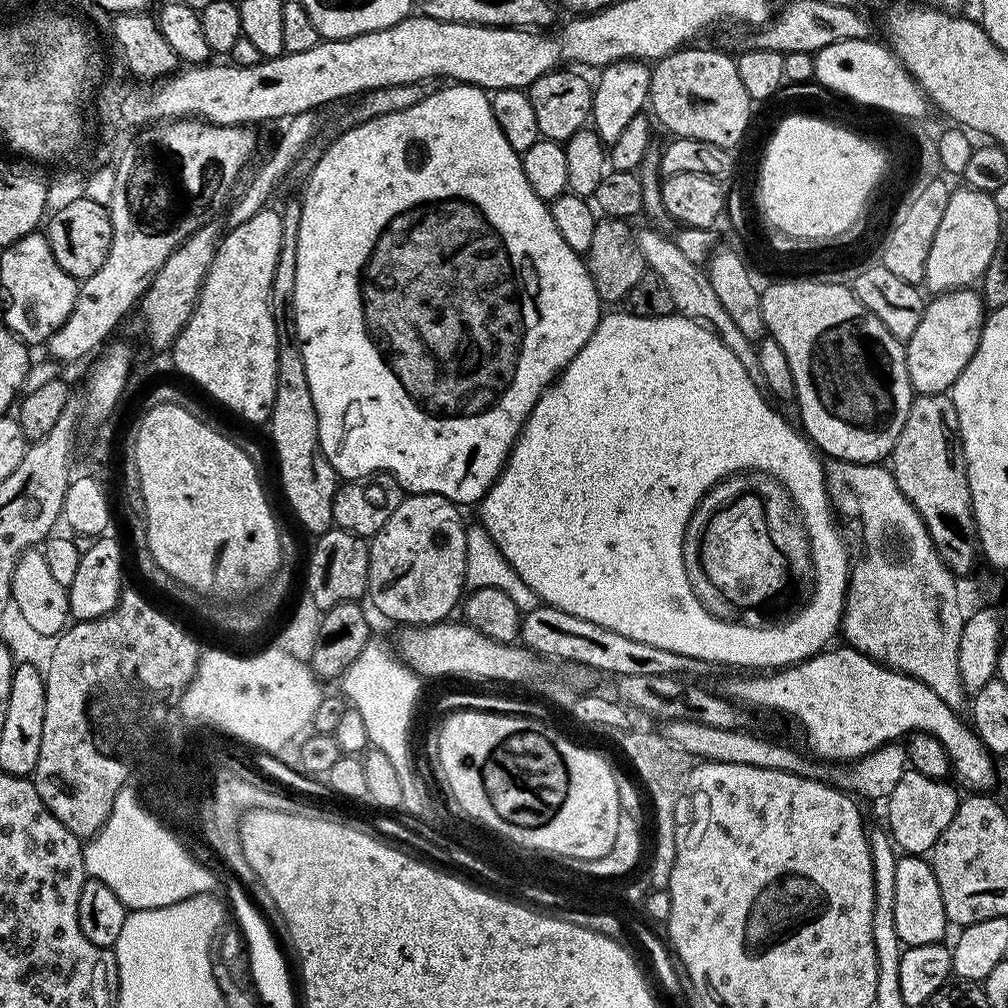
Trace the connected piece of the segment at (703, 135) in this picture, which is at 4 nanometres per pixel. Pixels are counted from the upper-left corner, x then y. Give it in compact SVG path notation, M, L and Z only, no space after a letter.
M684 46L655 61L648 98L650 112L666 131L676 138L714 142L729 150L744 136L754 102L738 78L735 59L716 48Z

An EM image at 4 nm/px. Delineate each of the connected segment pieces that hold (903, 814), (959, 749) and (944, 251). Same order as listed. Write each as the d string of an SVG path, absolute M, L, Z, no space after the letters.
M908 770L898 782L894 792L886 799L888 806L887 831L892 837L892 843L901 853L914 856L924 856L931 853L934 842L938 842L938 834L950 826L950 818L958 810L961 797L951 788L951 783L926 778L926 774L918 774Z
M847 646L829 647L827 650L820 652L817 656L812 656L808 660L802 661L800 664L791 665L783 670L773 671L771 674L752 674L749 680L732 680L728 684L726 689L726 695L729 700L741 705L752 708L765 708L768 712L781 712L784 716L793 716L798 723L804 727L804 736L808 739L807 751L811 753L813 757L819 758L824 762L849 762L859 759L861 756L866 756L874 751L876 748L881 748L884 744L890 744L899 741L901 738L907 737L909 733L915 732L927 732L932 735L942 744L946 750L946 754L950 758L952 763L951 775L957 776L962 783L976 794L984 794L989 791L988 787L996 780L996 768L994 763L994 757L991 752L986 750L986 746L977 738L976 733L972 731L971 727L967 723L964 724L960 721L961 717L956 713L953 708L946 706L946 702L942 702L942 698L938 698L938 694L934 694L934 690L930 690L930 686L926 686L922 682L918 682L913 676L907 676L901 672L895 672L892 668L886 668L876 660L871 660L866 654L862 654L857 648L849 648Z
M967 186L959 187L949 191L942 222L938 222L930 255L926 257L923 287L932 294L955 292L958 288L975 285L990 266L990 260L999 244L1002 211L995 204L993 193Z

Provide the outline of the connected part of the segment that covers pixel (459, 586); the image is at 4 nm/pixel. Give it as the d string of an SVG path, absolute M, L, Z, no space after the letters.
M418 492L415 494L405 495L404 500L398 506L398 510L394 510L394 514L390 514L390 519L386 521L386 526L382 526L382 530L378 530L376 536L371 537L368 553L370 554L370 574L368 575L368 591L367 599L372 599L372 604L385 616L388 620L397 620L401 626L419 626L428 624L437 624L440 621L447 621L452 616L451 612L457 611L458 605L461 603L462 597L465 595L466 589L464 585L464 575L466 574L466 540L465 532L466 522L460 517L461 509L452 501L447 500L445 496L438 494L430 494L429 492Z

